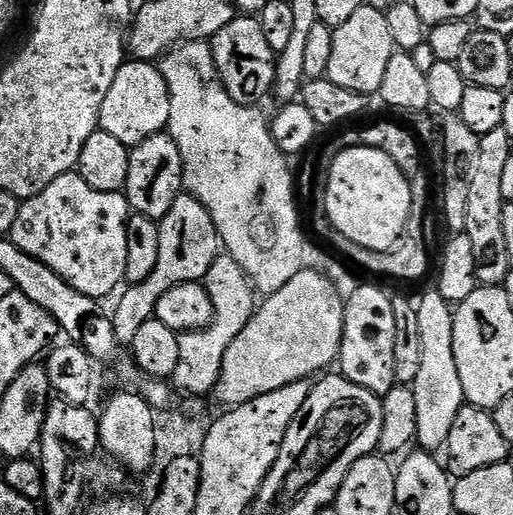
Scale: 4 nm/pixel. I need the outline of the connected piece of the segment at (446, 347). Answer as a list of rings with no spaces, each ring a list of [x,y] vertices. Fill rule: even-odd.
[[[429,290],[421,300],[417,299],[415,305],[418,335],[422,342],[418,378],[410,385],[417,407],[416,439],[421,449],[434,452],[443,447],[454,426],[455,415],[466,402],[462,382],[458,378],[458,362],[454,362],[454,308],[435,290]]]

